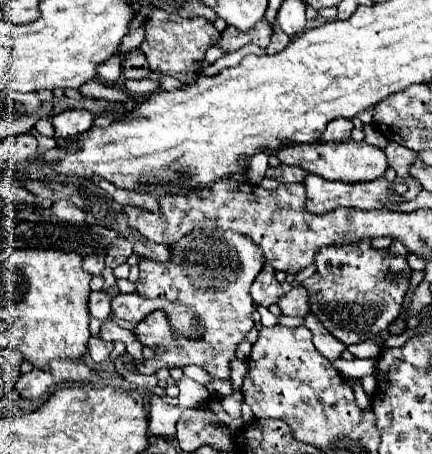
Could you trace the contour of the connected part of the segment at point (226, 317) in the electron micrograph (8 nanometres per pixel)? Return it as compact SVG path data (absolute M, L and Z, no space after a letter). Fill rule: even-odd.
M195 230L181 242L169 246L173 258L169 264L157 264L141 258L139 280L135 282L137 294L143 298L163 298L169 302L187 304L199 318L199 338L187 338L173 332L169 318L163 310L149 314L135 326L137 338L155 350L149 366L137 364L139 374L155 374L159 368L185 368L189 364L205 368L215 378L229 378L231 360L245 334L253 328L253 304L249 288L263 268L263 256L249 238L241 238L229 230Z

